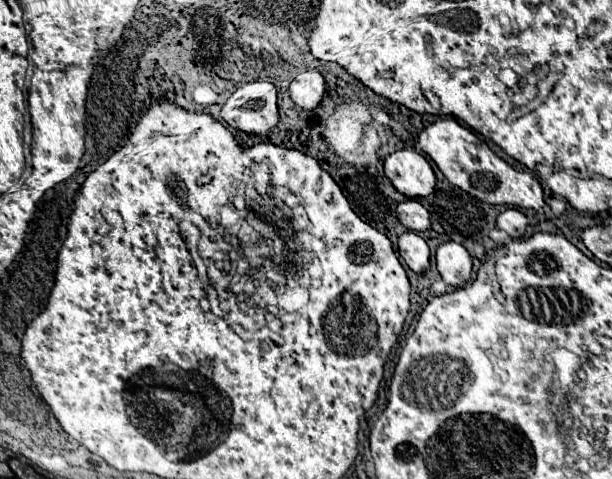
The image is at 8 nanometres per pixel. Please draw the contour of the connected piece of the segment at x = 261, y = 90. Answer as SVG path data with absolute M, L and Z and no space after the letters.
M265 80L241 84L225 102L221 118L241 132L267 134L279 120L275 84Z

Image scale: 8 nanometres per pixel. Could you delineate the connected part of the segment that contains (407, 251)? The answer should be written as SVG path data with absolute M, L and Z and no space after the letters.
M405 232L401 234L399 242L397 242L399 250L401 250L401 258L407 262L407 266L413 272L423 272L429 268L429 246L427 242L417 234L417 232Z

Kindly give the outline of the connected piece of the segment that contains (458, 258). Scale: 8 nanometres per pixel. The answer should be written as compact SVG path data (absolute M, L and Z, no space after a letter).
M445 242L437 248L437 270L449 286L465 286L471 278L471 256L463 244Z

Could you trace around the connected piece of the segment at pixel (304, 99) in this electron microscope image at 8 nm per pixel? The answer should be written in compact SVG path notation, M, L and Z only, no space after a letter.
M317 70L301 72L293 78L289 86L289 94L297 106L303 110L313 110L321 102L325 92L325 80Z

